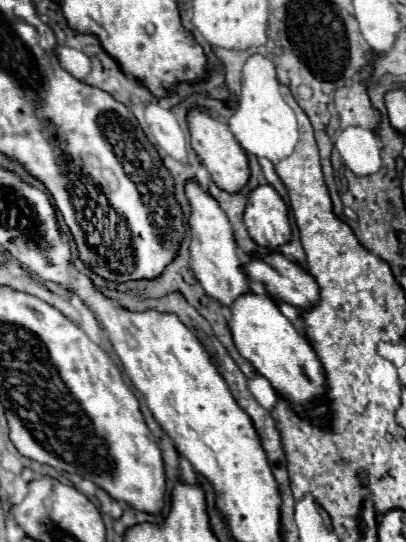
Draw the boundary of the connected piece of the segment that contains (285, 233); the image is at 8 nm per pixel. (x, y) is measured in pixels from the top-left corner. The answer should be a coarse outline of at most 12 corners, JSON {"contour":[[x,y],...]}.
{"contour":[[261,184],[247,194],[243,220],[257,246],[291,238],[287,206]]}

